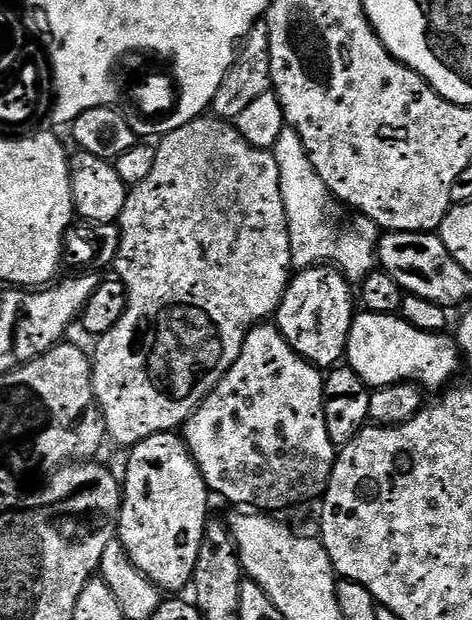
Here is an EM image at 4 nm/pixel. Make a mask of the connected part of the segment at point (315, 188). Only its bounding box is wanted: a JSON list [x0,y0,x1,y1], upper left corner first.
[271,127,378,282]

